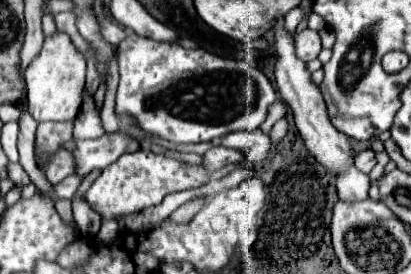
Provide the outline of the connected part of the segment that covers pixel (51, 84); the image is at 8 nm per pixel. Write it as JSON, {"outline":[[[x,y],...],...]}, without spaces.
{"outline":[[[54,33],[44,41],[40,55],[26,69],[26,89],[28,89],[28,111],[34,121],[72,121],[70,115],[78,115],[86,77],[86,59],[80,55],[70,37],[64,33]]]}

